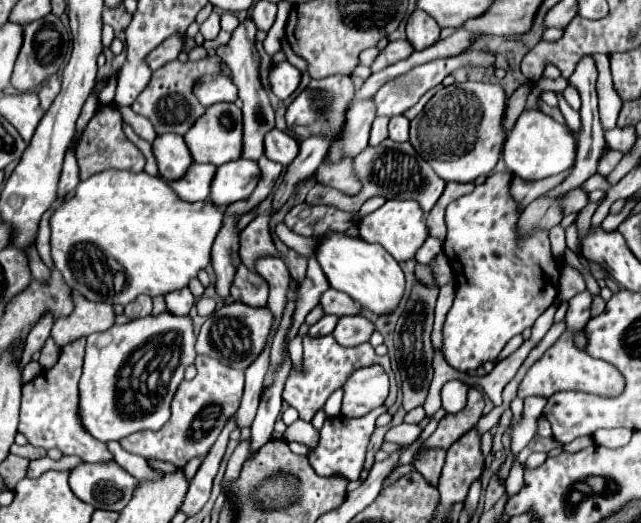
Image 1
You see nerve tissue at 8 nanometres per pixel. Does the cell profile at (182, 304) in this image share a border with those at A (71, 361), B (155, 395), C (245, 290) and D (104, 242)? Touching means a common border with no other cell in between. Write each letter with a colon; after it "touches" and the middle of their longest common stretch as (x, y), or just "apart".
A: apart
B: touches (176, 314)
C: apart
D: touches (176, 289)

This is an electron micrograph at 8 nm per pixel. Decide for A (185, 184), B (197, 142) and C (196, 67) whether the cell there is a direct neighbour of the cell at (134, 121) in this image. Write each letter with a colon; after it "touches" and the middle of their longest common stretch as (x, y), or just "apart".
A: apart
B: apart
C: touches (146, 117)

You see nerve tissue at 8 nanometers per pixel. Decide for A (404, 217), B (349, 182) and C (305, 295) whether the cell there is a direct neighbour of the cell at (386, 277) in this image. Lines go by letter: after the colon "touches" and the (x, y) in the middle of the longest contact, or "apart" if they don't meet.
A: touches (383, 248)
B: apart
C: touches (323, 271)

